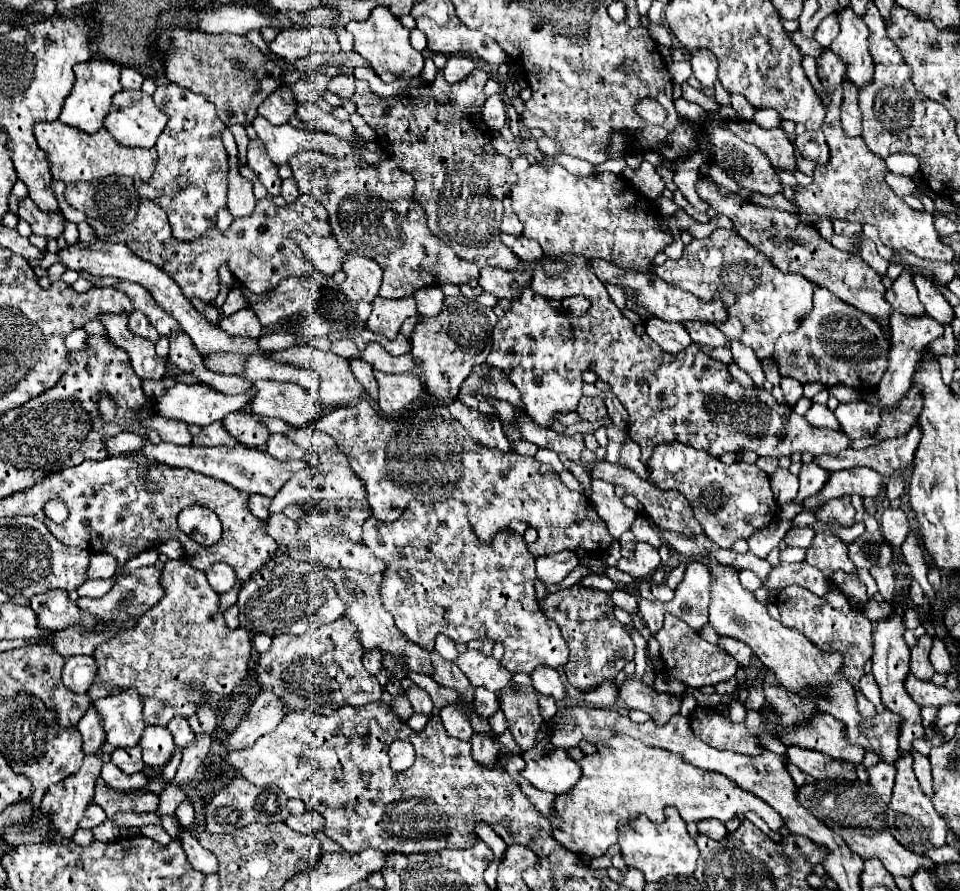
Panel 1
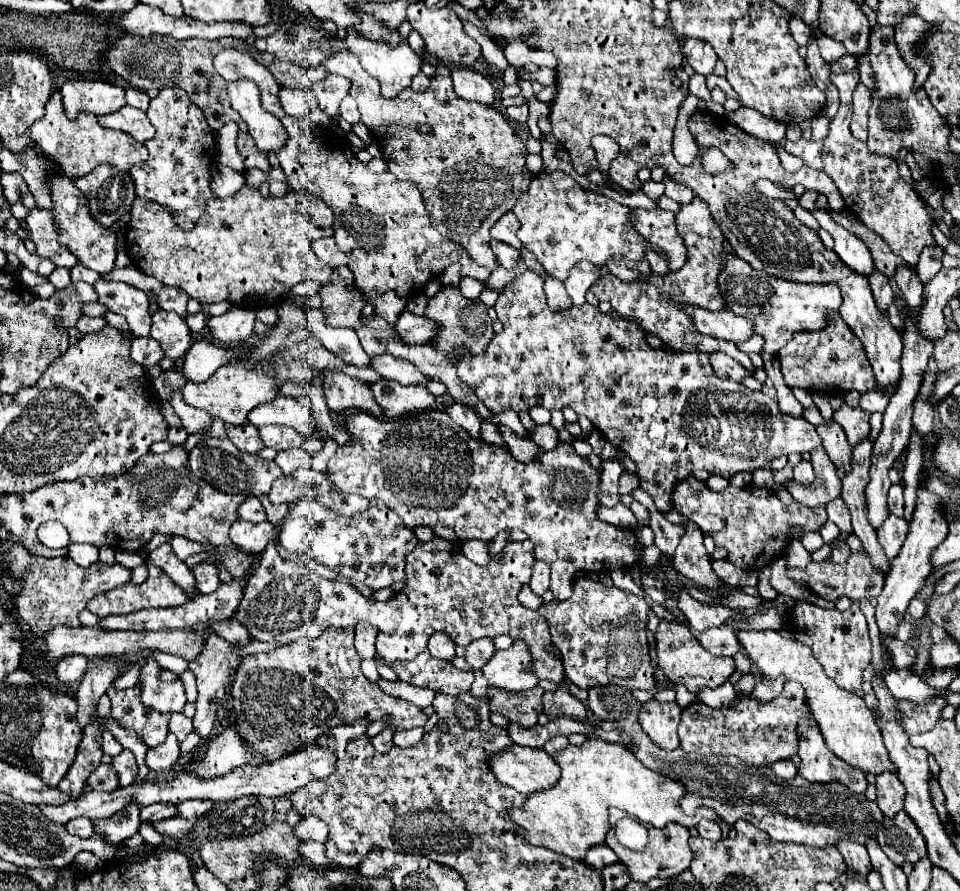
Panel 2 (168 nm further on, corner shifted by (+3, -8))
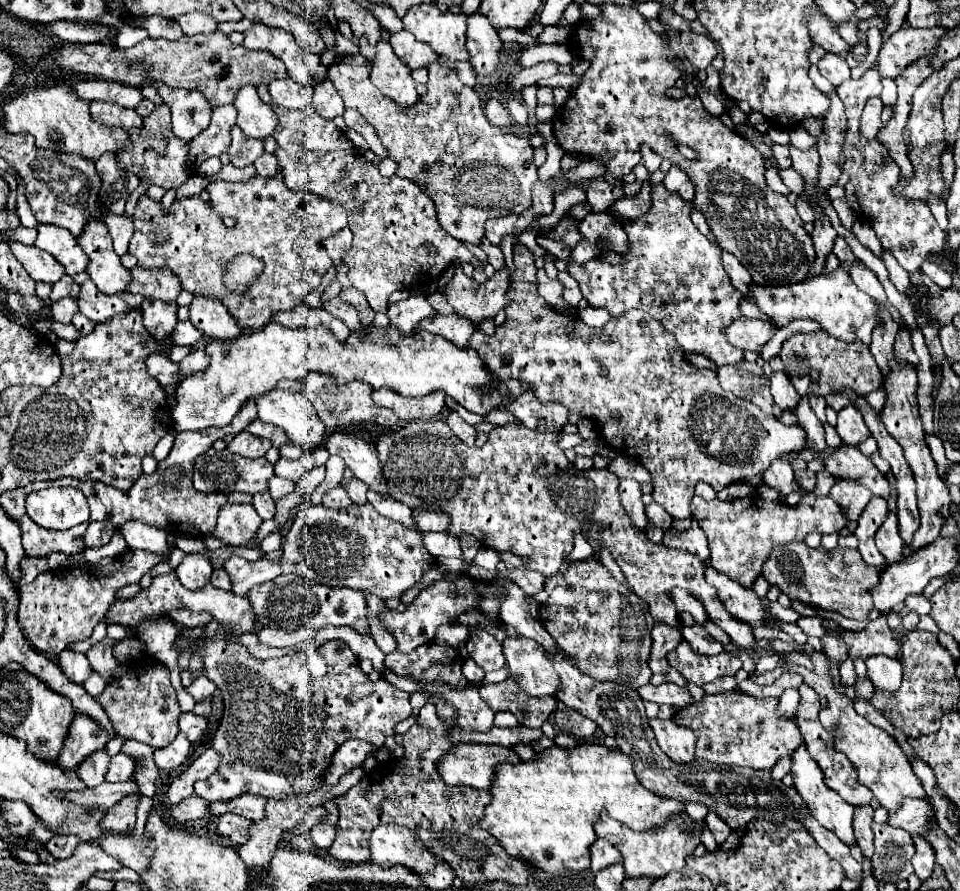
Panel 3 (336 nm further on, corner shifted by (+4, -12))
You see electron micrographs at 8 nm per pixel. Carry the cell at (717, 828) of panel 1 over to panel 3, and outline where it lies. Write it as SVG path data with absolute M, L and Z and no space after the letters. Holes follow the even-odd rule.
M708 812L708 816L706 816L706 826L708 826L708 830L712 832L712 836L716 838L718 844L722 844L722 842L728 838L728 834L732 832L732 830L720 820L720 816L718 816L716 812Z

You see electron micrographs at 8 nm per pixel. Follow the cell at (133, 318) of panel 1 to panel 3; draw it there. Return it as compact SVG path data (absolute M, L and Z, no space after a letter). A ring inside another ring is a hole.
M152 352L146 358L146 368L148 368L148 374L152 378L156 378L162 386L170 384L170 382L180 382L180 376L178 376L180 368L178 368L178 364L170 362L170 358L166 354Z

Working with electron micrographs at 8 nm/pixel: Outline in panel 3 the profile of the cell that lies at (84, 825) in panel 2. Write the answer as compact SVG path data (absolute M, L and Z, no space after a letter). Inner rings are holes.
M68 834L68 836L54 836L52 840L46 842L46 850L56 856L58 860L66 860L70 858L70 854L74 852L74 848L78 846L80 838L74 836L74 834Z

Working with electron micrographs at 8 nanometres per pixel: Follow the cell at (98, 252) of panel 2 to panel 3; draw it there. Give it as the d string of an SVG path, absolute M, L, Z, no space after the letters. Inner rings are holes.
M90 218L78 236L80 248L88 256L86 272L104 294L122 292L130 282L130 272L120 264L120 256L112 248L112 238L104 220Z

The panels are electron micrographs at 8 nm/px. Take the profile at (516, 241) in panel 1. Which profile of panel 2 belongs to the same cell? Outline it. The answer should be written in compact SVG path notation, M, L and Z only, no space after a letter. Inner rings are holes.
M491 240L489 242L491 244L491 250L495 252L495 256L497 256L497 262L503 266L503 268L513 268L515 264L517 264L517 260L519 260L519 250L517 248L513 248L513 246L509 246L509 244L503 244L503 242L495 242L495 240Z

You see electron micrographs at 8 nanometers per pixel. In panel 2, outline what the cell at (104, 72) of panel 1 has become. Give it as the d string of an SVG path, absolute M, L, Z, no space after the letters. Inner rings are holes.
M71 80L61 86L65 114L75 118L81 110L95 116L109 114L123 108L125 90L121 86L101 82L101 80Z

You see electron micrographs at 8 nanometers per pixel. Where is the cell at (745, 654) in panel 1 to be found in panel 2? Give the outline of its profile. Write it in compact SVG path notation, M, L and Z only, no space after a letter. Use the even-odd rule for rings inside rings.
M717 626L703 632L693 632L693 634L701 642L701 646L715 656L735 656L741 650L735 638L735 632L727 626Z

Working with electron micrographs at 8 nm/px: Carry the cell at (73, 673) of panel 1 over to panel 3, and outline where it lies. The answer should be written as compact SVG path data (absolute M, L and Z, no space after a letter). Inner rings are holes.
M64 650L60 654L58 666L66 674L66 678L72 680L72 682L76 682L76 684L86 682L86 678L92 674L90 664L86 662L86 656L80 654L80 652L72 652L72 650Z

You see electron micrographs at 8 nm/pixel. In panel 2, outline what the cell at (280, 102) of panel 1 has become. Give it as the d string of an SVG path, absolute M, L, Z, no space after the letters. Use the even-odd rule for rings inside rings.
M223 50L215 56L215 68L227 82L249 78L259 86L263 108L275 114L287 130L287 140L277 150L277 158L289 188L319 196L333 210L335 240L349 256L349 270L367 298L377 298L389 290L399 296L421 292L431 278L437 278L451 264L461 264L461 276L487 280L487 274L491 274L487 268L471 262L463 246L441 236L433 228L423 196L411 180L401 182L391 172L375 174L367 170L357 160L357 154L351 150L345 136L335 134L329 126L319 126L305 118L297 120L285 114L277 100L279 86L275 78L253 56L239 50Z

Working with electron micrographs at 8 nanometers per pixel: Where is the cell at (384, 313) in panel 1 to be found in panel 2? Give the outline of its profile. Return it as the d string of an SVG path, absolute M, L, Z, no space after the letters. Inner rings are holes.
M405 310L399 316L399 320L395 324L395 330L403 338L403 342L419 344L419 346L429 344L435 336L439 336L439 326L435 326L435 322L431 322L425 316L411 314L409 310Z

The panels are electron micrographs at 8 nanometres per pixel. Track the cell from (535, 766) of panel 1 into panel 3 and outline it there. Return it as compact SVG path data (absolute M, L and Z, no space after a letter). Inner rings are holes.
M458 744L446 758L438 770L442 772L444 782L450 786L464 784L478 790L490 792L498 764L518 764L522 758L514 750L506 750L504 746L492 744Z

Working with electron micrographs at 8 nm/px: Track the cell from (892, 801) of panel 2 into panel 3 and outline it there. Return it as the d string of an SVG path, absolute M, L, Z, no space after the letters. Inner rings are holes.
M906 798L896 812L888 812L888 824L904 828L910 834L920 834L930 828L934 808L928 800Z

